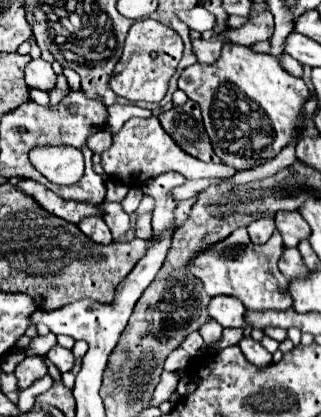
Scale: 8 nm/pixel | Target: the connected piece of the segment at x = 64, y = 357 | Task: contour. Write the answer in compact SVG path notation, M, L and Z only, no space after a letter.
M56 344L54 348L50 348L48 354L46 354L46 358L48 358L54 366L58 366L60 372L68 372L68 370L72 370L72 366L74 366L74 356L72 356L72 352L68 352L66 348L62 348L60 344Z

